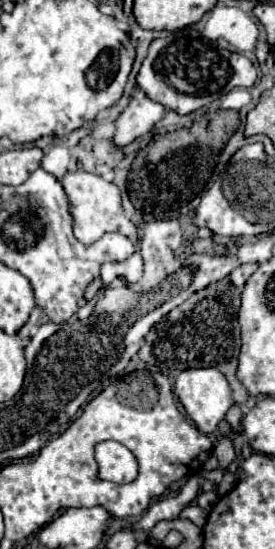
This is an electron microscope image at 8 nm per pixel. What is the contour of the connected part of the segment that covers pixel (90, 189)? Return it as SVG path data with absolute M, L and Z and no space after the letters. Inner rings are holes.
M83 170L65 174L61 182L63 182L63 188L69 196L71 216L75 220L75 238L79 242L91 244L91 242L99 240L105 232L119 232L119 234L125 234L133 244L137 244L137 240L139 240L137 226L123 214L121 194L119 194L119 188L113 182L107 182L101 176L89 174L89 172L83 172Z

